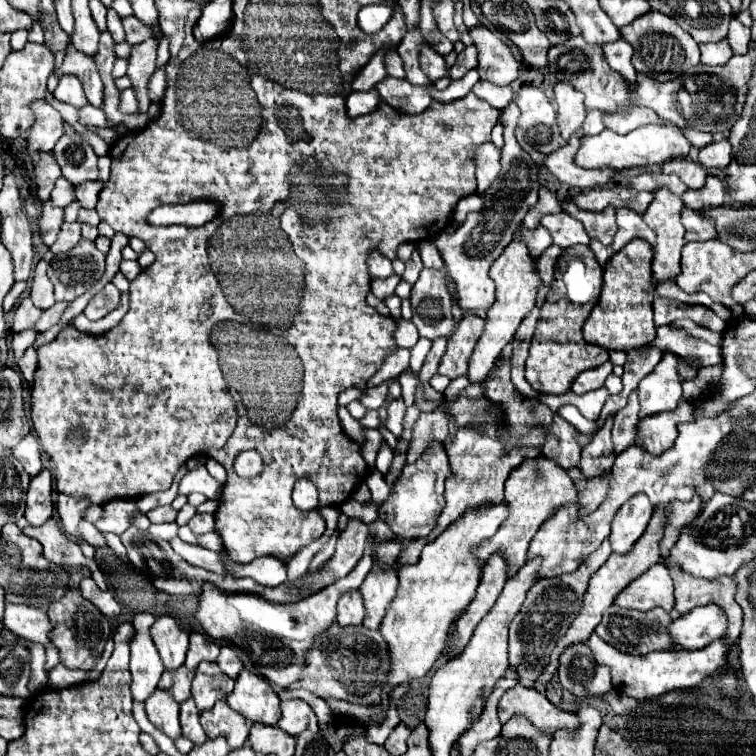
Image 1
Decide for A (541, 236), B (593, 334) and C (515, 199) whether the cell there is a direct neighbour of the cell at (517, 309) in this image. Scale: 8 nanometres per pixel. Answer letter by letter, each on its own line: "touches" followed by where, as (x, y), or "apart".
A: touches (527, 246)
B: apart
C: touches (492, 279)

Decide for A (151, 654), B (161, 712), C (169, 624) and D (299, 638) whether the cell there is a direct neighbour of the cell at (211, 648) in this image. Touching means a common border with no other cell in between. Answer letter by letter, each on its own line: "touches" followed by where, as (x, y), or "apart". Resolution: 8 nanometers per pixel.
A: apart
B: apart
C: touches (187, 649)
D: touches (210, 636)

